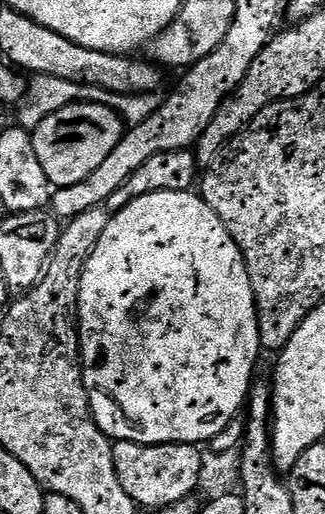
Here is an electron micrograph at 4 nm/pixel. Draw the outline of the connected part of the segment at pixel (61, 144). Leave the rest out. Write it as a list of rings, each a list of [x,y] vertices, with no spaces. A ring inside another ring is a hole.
[[[99,101],[76,102],[46,116],[31,131],[34,152],[38,152],[38,164],[42,164],[42,172],[48,174],[48,181],[53,187],[69,186],[86,180],[86,176],[94,172],[97,163],[95,134],[121,129],[122,122],[117,111],[100,105]]]

